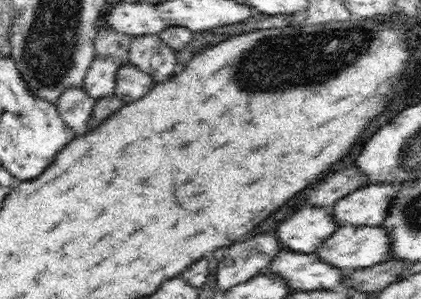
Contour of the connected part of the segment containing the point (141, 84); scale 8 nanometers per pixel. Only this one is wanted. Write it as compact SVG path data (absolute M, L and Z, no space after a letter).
M130 63L119 67L113 95L118 96L125 104L129 104L144 97L154 85L152 75Z

